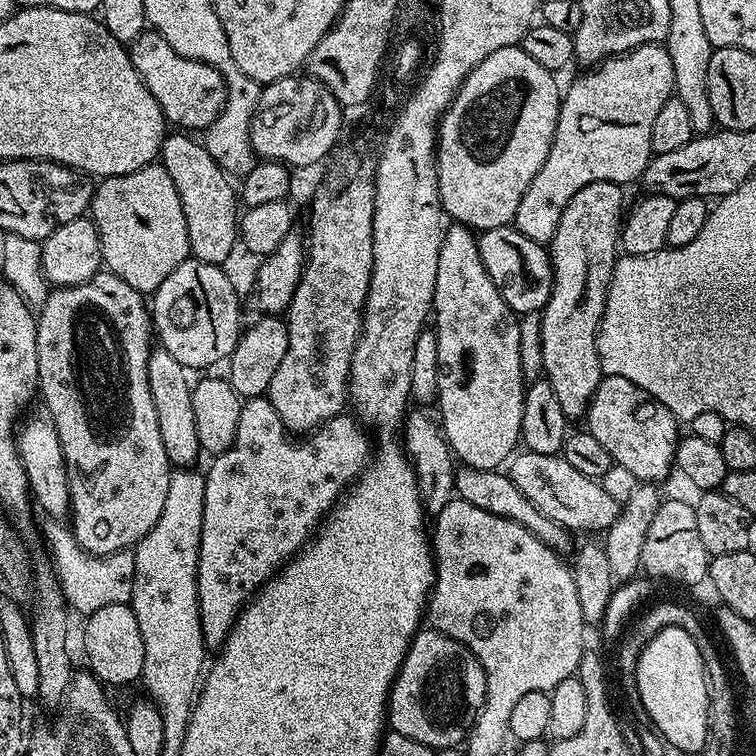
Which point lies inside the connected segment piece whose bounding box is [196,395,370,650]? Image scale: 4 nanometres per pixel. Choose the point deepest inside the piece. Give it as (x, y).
(266, 495)

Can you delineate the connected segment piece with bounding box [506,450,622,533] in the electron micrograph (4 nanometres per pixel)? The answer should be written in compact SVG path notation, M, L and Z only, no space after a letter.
M520 450L511 457L506 471L508 476L518 486L524 497L550 518L550 522L561 524L564 528L575 530L582 528L586 532L603 533L618 518L622 504L615 500L600 480L586 478L579 470L574 470L570 462L566 462L563 455L534 454L527 450Z

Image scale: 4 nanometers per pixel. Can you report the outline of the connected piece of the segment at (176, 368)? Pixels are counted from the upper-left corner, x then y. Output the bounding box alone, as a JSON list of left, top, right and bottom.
[148,346,202,466]

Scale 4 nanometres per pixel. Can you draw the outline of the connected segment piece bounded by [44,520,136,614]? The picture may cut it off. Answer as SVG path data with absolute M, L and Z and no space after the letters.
M48 520L45 525L44 540L48 543L49 556L47 559L56 574L56 581L60 584L64 603L73 613L87 614L94 610L102 610L102 606L131 604L135 551L125 550L111 552L105 556L95 556L76 541L71 527L65 526L59 520Z

